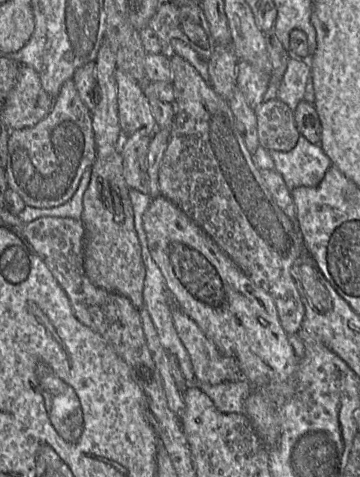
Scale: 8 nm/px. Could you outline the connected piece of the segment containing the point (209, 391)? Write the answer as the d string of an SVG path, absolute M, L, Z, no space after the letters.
M246 379L208 384L198 381L189 383L199 387L223 413L245 413L244 402L252 392L252 385Z

